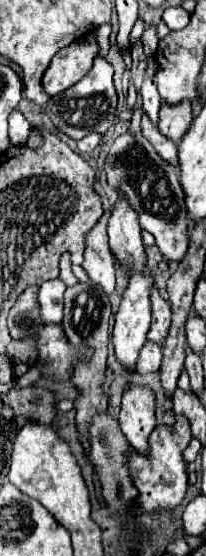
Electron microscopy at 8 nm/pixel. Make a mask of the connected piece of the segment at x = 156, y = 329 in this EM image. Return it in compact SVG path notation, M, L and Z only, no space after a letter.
M154 287L154 291L152 291L152 325L150 325L150 331L148 331L148 341L162 345L168 337L170 325L172 325L170 305L168 305L168 301L164 301L158 295L158 289Z

